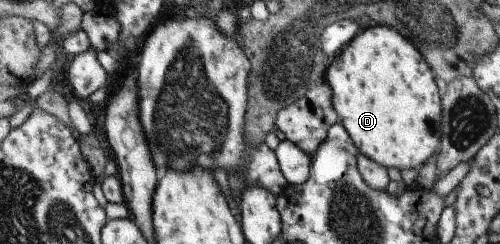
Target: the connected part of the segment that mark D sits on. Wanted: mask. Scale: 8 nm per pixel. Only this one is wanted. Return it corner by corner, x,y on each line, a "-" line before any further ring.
371,24
331,58
324,77
331,90
330,102
338,123
343,126
358,155
375,162
383,169
407,171
421,166
440,147
440,96
432,71
421,54
394,29

